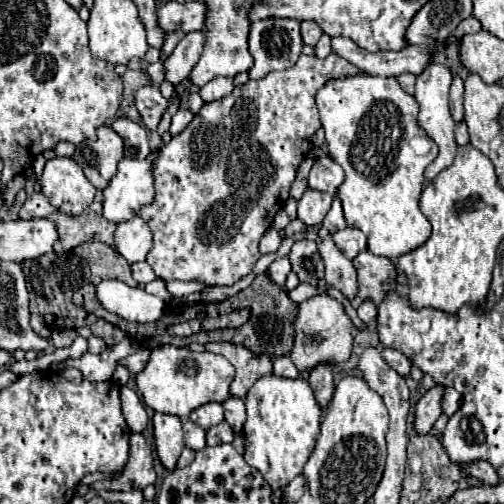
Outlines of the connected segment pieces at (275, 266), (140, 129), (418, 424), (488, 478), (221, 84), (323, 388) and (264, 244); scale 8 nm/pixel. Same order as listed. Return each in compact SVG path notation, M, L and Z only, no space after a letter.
M286 256L274 260L274 262L268 266L268 274L270 274L270 278L272 278L278 286L284 286L286 276L290 274L290 270L292 270L292 266L290 266L290 260L288 260Z
M116 118L112 122L112 130L116 134L120 134L120 138L124 140L124 148L126 148L126 156L128 158L144 160L150 154L148 132L146 132L144 126L136 124L130 118Z
M436 384L418 400L416 420L414 420L414 428L418 434L428 434L438 416L442 414L442 396L444 396L444 386Z
M472 462L472 464L464 466L464 472L468 476L478 478L484 484L498 484L500 482L500 476L498 476L496 468L490 462Z
M214 78L214 80L210 80L210 84L200 88L200 96L204 102L214 102L214 100L228 96L232 92L232 88L234 88L232 78Z
M320 364L314 370L310 370L310 378L308 378L314 396L318 400L318 406L322 410L326 410L326 406L332 400L334 394L334 378L332 378L332 364Z
M270 228L260 242L260 254L270 254L270 252L276 252L278 248L280 248L280 236L274 228Z

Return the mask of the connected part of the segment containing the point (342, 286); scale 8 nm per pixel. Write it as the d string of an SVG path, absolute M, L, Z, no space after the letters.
M330 235L318 244L318 250L326 266L326 284L336 286L349 301L353 300L358 284L352 262L337 248Z

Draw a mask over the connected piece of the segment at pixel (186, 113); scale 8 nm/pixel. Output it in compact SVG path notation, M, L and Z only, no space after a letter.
M180 108L174 116L172 116L172 126L170 126L170 134L172 136L176 136L176 134L180 134L190 122L192 122L192 118L194 118L194 114L190 112L190 110L186 110L186 108Z

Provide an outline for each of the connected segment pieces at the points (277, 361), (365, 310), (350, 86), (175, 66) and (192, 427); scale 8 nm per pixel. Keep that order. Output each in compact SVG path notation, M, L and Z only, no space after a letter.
M280 356L280 358L274 358L274 376L298 378L298 368L292 364L288 356Z
M362 302L362 306L358 308L358 318L364 322L364 324L370 324L374 318L376 318L376 308L372 302Z
M362 72L358 76L330 78L316 92L316 106L320 110L322 128L326 130L330 158L346 172L346 180L338 188L338 198L342 200L346 224L350 228L360 228L366 234L368 250L376 256L386 256L394 260L422 246L430 238L430 222L420 212L418 200L424 186L424 170L438 156L438 146L426 134L426 130L418 126L418 104L414 96L406 94L400 88L398 80L392 76L384 78Z
M196 30L196 32L188 32L178 46L174 48L172 56L166 60L166 80L172 82L174 86L180 84L184 78L188 78L190 70L194 68L194 64L198 62L202 48L206 42L206 32L204 30Z
M184 420L182 426L184 426L184 444L194 452L202 450L206 446L206 430L202 430L198 424L190 420Z

